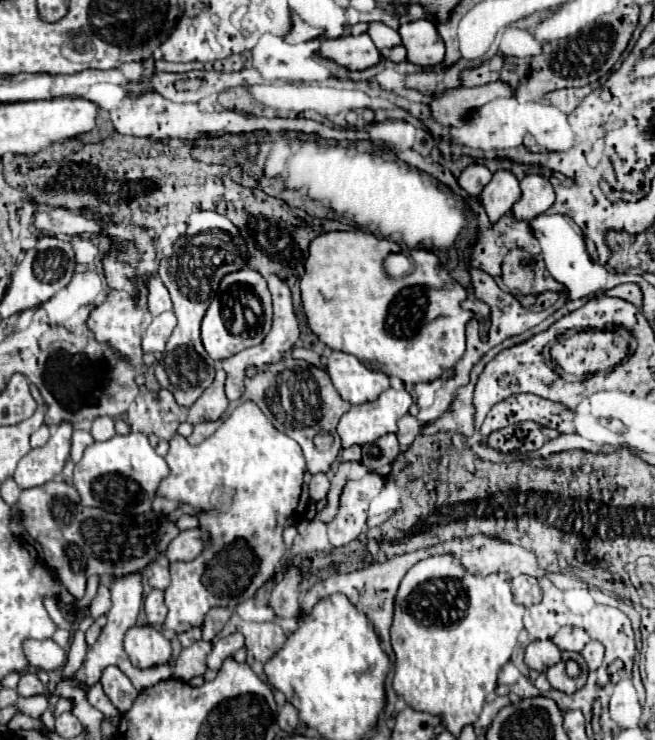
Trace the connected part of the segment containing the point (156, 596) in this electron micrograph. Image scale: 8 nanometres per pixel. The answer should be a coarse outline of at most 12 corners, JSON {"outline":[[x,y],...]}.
{"outline":[[163,591],[145,597],[149,625],[163,627],[167,607]]}

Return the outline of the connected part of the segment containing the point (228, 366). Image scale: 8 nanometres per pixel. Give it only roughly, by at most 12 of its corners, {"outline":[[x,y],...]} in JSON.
{"outline":[[269,275],[273,327],[261,345],[223,359],[227,399],[249,363],[279,363],[299,339],[289,287]]}

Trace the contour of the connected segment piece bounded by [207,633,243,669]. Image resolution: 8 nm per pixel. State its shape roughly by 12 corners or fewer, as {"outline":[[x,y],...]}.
{"outline":[[233,633],[215,641],[207,657],[209,669],[221,669],[227,657],[243,647],[243,635]]}

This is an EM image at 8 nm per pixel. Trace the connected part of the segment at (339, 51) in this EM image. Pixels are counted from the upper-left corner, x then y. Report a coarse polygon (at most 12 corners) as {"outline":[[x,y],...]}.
{"outline":[[367,33],[321,39],[319,55],[351,71],[373,67],[381,53]]}

